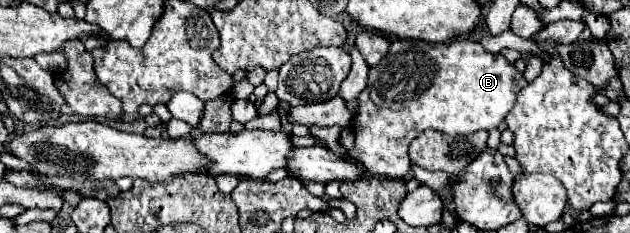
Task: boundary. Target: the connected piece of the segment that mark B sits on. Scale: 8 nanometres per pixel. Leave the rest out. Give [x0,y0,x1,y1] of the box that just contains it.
[348,40,526,178]

